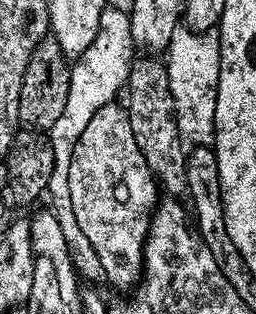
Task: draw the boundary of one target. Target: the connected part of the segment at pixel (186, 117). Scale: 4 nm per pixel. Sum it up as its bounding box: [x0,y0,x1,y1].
[165,27,221,147]

